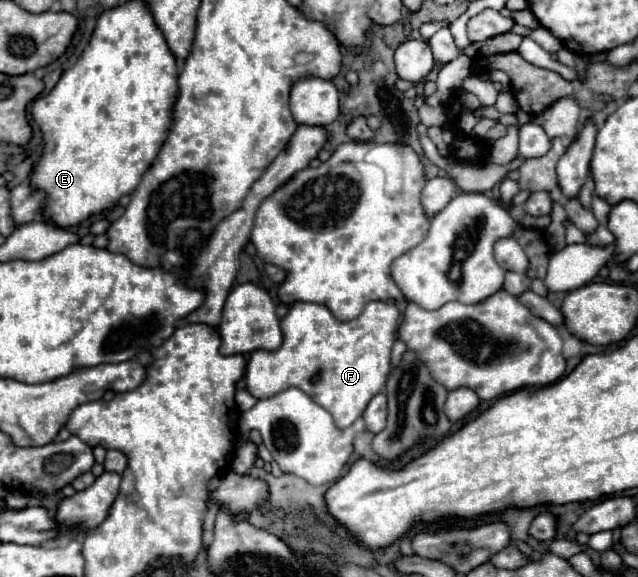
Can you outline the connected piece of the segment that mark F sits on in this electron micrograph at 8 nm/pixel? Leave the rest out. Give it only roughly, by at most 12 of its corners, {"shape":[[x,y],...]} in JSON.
{"shape":[[295,302],[279,350],[247,362],[247,390],[299,386],[339,428],[391,372],[393,302],[339,322]]}

